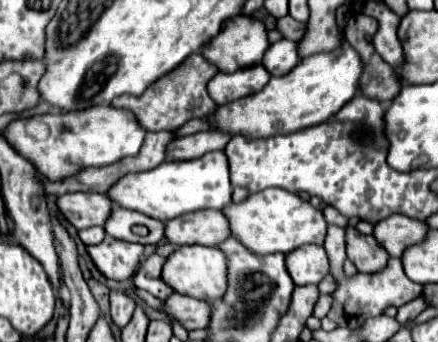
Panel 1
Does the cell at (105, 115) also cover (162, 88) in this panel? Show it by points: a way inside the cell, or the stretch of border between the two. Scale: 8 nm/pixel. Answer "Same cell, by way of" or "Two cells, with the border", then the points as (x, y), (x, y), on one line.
Two cells, with the border (111, 105), (133, 112), (138, 124), (147, 133)

